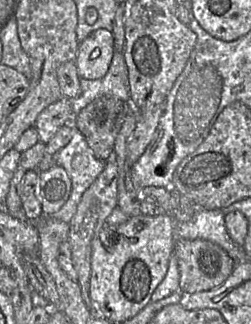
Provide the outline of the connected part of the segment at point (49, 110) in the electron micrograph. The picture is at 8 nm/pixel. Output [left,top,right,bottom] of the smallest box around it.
[34,96,74,144]

